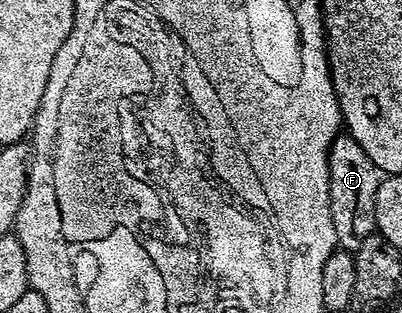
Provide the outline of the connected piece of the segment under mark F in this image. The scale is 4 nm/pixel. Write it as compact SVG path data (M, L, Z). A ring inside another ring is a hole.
M341 134L328 147L328 165L330 166L330 210L334 218L337 245L345 252L355 254L358 246L366 242L376 232L376 215L374 214L374 198L378 194L378 186L382 173L374 162L370 162L370 154L358 146L354 137Z

